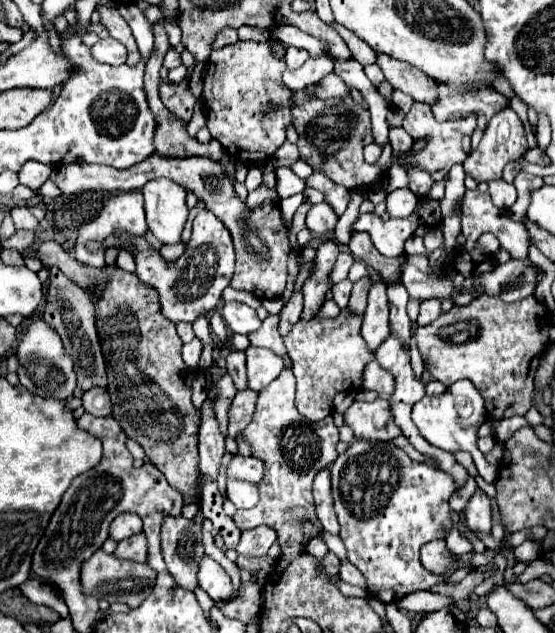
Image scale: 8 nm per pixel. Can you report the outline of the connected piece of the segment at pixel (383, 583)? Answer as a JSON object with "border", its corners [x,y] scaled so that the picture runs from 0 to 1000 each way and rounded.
{"border":[[[640,695],[632,698],[632,705],[622,711],[622,717],[611,717],[607,727],[600,730],[596,736],[596,761],[600,761],[600,790],[604,790],[604,806],[607,806],[607,815],[611,815],[611,850],[618,853],[622,859],[622,869],[625,869],[625,885],[658,910],[661,916],[661,932],[672,945],[686,948],[690,954],[701,954],[701,951],[715,951],[723,948],[726,942],[741,938],[741,935],[751,935],[751,932],[773,932],[773,926],[780,923],[798,923],[802,919],[802,910],[798,907],[784,907],[766,900],[759,894],[759,885],[755,885],[755,866],[777,853],[787,853],[787,850],[805,850],[813,834],[816,834],[816,821],[813,821],[813,803],[809,803],[809,787],[813,780],[823,774],[823,765],[820,758],[798,746],[795,739],[780,736],[780,733],[755,733],[748,727],[741,727],[733,720],[730,711],[715,708],[708,698],[676,698],[676,695]]]}

